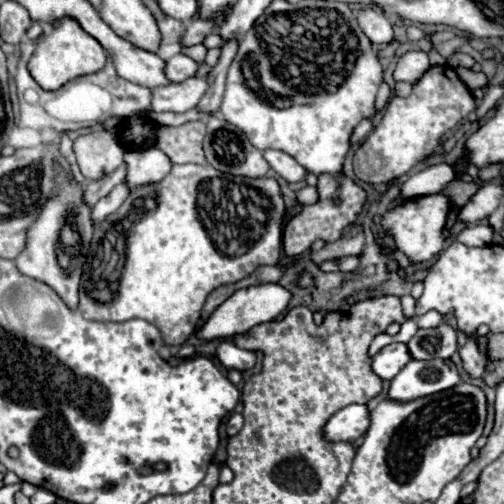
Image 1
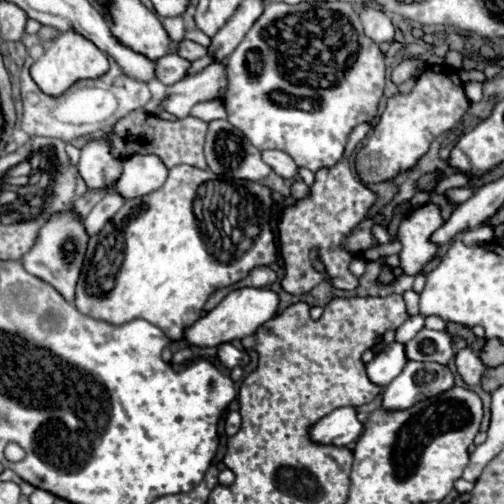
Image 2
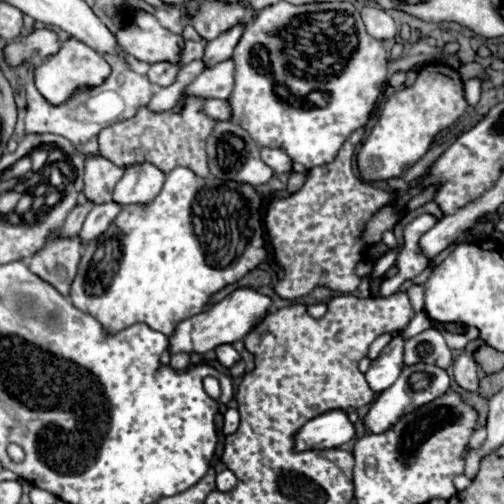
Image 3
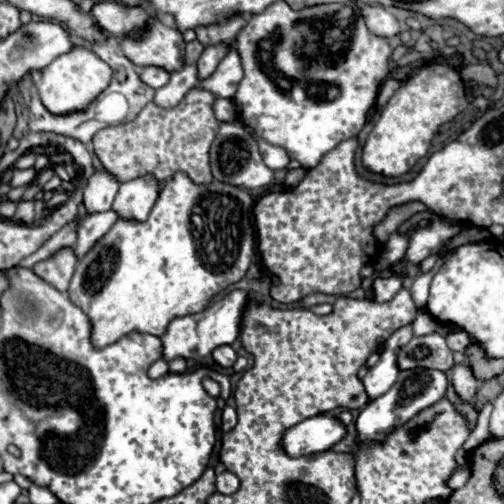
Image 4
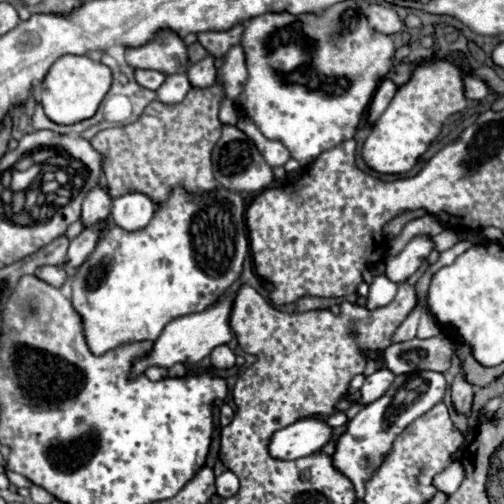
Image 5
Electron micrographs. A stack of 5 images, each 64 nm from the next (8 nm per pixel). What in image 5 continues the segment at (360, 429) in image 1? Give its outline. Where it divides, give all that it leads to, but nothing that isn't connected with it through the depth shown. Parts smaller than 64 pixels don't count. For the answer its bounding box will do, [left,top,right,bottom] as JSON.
[268,418,330,460]

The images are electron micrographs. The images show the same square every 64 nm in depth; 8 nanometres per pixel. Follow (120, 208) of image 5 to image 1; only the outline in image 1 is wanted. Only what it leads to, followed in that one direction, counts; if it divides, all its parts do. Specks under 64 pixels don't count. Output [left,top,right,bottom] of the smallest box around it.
[124,148,172,192]

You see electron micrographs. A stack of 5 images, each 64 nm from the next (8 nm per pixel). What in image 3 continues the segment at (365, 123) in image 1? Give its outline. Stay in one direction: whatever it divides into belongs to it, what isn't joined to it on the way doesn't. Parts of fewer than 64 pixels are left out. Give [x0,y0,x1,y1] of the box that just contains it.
[264,127,398,300]

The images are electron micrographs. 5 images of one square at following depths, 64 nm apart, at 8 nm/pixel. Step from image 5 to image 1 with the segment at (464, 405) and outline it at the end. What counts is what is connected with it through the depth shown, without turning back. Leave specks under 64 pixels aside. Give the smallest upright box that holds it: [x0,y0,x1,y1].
[458,336,486,380]

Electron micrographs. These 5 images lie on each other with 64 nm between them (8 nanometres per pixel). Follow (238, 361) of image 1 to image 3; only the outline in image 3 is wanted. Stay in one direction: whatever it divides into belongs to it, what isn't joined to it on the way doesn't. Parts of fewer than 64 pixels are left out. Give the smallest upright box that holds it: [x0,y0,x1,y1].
[216,344,240,368]

